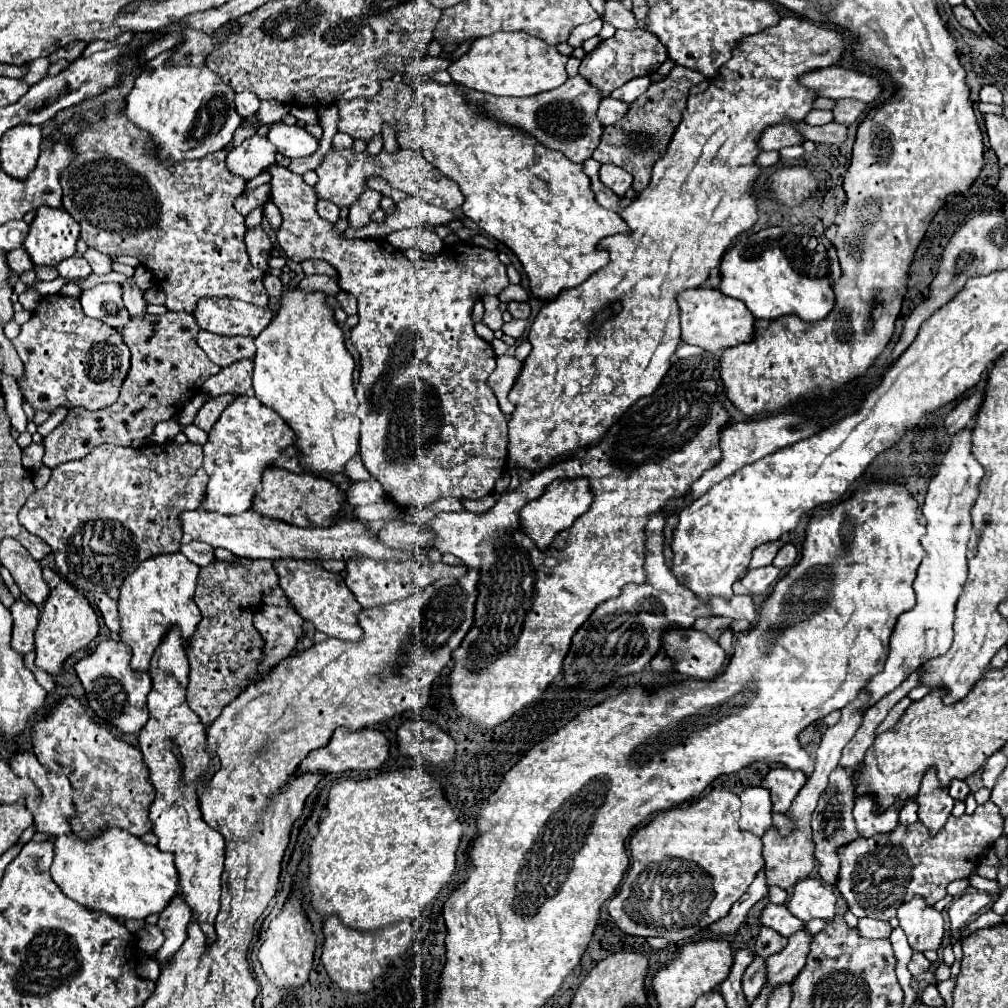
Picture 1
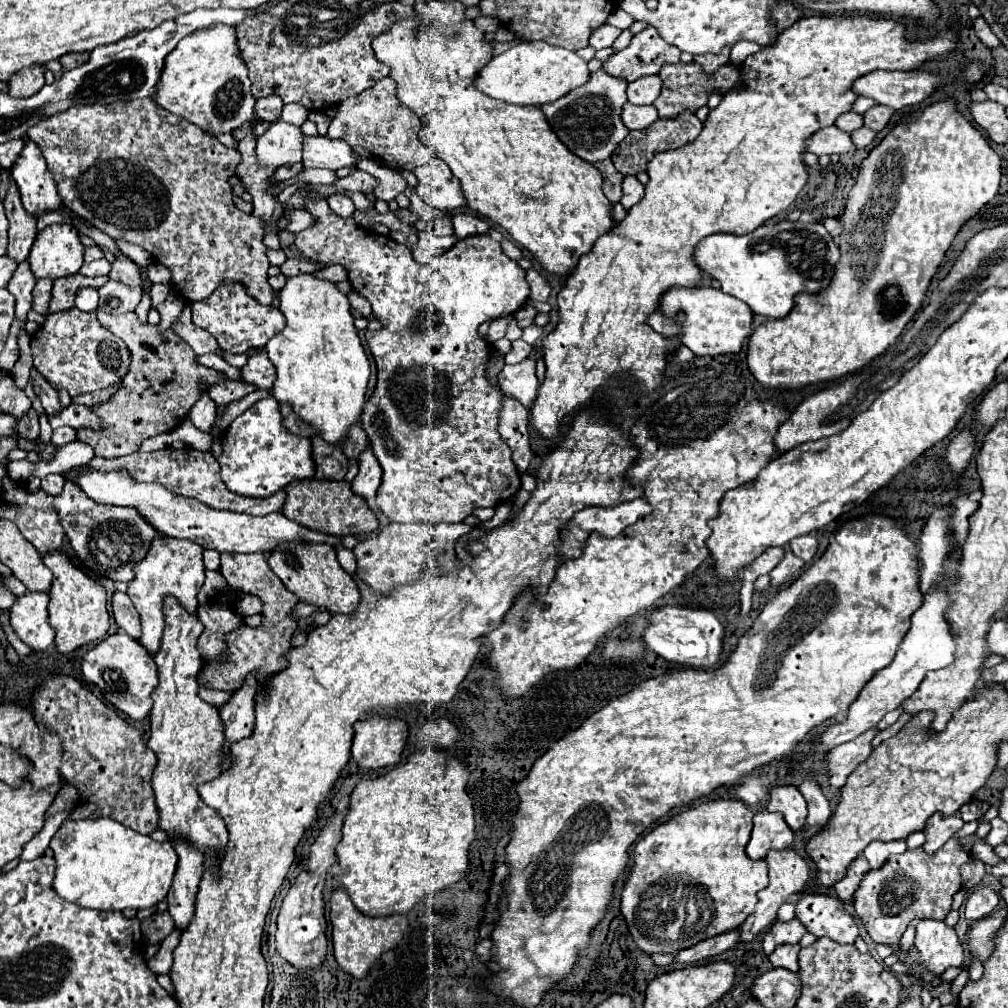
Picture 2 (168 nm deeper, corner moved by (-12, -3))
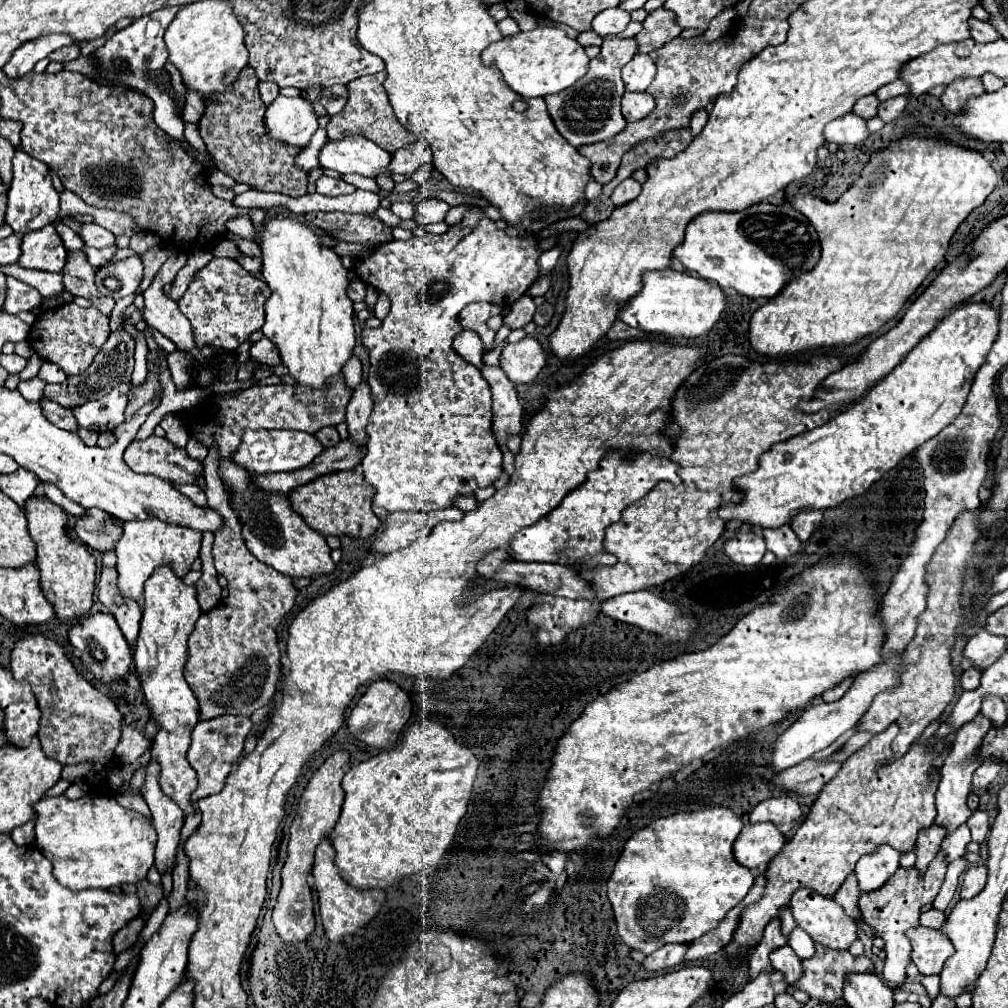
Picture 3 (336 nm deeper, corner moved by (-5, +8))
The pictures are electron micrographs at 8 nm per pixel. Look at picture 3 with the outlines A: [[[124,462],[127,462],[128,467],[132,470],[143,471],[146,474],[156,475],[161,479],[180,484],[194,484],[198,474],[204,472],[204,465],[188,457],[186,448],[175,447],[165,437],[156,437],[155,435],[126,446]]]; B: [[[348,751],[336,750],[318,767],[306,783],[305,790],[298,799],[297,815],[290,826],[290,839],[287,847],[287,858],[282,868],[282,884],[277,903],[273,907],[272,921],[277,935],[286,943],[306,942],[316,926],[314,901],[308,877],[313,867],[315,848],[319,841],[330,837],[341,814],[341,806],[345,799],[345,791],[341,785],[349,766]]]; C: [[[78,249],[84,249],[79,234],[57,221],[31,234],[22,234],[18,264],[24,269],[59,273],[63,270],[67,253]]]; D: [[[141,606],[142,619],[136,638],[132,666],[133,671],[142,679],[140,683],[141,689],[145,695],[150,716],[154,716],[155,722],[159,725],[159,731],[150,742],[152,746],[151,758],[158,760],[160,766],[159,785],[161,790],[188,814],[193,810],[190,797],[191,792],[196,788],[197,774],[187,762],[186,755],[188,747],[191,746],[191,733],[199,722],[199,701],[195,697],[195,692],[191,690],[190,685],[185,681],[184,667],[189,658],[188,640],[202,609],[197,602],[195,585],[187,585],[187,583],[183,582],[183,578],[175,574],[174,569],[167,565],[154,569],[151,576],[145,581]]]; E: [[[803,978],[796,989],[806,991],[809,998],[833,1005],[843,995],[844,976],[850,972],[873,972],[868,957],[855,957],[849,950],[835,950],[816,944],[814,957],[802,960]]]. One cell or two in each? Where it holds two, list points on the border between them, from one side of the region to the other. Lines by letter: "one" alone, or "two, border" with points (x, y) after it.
A: one
B: one
C: two, border (54, 224), (54, 231), (67, 252)
D: one
E: one

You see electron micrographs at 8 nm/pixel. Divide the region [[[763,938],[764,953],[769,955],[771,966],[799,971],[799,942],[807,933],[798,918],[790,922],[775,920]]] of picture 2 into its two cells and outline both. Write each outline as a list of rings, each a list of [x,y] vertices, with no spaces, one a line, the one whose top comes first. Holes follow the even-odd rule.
[[[798,918],[790,920],[790,922],[780,922],[777,919],[768,927],[767,931],[763,938],[764,953],[767,955],[781,944],[799,945],[804,934],[807,933],[806,927],[799,922]]]
[[[781,944],[769,954],[771,966],[786,968],[786,970],[799,971],[799,954],[801,946]]]

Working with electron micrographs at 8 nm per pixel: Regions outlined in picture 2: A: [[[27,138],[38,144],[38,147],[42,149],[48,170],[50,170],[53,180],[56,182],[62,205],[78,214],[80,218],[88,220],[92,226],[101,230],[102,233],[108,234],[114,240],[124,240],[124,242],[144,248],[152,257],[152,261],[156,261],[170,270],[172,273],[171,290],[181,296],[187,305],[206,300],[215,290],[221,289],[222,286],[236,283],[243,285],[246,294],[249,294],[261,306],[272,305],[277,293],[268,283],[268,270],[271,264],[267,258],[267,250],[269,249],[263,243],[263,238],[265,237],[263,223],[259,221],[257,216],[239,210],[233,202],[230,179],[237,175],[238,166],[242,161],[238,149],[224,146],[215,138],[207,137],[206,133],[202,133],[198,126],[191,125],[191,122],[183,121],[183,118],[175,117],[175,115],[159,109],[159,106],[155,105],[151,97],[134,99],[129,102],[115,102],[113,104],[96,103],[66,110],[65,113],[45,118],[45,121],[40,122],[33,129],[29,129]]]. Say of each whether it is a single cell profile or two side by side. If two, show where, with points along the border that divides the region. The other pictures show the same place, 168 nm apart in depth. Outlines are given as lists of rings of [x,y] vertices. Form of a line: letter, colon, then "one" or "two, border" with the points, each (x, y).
A: one

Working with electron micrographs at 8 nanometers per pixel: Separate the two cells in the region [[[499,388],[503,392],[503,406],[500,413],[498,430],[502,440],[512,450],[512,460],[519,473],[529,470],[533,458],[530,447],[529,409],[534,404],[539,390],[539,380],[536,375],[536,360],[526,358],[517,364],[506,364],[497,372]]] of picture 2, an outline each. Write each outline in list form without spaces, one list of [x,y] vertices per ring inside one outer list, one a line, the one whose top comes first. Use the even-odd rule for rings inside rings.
[[[526,358],[517,364],[504,363],[497,372],[497,380],[503,393],[520,402],[526,409],[531,409],[539,390],[534,358]]]
[[[503,393],[503,406],[498,430],[502,440],[512,450],[512,460],[519,473],[529,470],[533,458],[530,447],[529,409]]]

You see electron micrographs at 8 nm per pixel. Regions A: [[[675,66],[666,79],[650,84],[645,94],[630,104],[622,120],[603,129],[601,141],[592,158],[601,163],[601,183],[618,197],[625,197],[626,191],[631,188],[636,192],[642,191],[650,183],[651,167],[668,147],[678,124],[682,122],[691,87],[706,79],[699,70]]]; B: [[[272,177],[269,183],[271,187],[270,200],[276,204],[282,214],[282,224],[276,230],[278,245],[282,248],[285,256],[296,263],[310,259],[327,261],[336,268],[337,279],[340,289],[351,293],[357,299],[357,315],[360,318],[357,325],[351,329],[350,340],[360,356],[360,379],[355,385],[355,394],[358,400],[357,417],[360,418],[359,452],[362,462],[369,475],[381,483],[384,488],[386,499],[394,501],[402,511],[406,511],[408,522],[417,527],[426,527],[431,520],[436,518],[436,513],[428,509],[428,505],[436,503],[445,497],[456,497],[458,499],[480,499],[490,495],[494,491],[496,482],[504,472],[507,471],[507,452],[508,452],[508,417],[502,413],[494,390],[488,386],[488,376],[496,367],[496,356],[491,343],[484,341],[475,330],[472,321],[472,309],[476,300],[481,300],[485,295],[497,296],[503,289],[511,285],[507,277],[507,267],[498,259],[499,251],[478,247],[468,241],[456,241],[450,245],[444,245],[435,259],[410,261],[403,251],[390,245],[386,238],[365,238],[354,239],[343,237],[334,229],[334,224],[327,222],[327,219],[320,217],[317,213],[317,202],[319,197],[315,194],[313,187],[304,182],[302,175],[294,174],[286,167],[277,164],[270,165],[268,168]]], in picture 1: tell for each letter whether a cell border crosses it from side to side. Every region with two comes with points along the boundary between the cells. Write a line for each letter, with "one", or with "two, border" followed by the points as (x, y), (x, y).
A: two, border (601, 164), (610, 162), (621, 166), (632, 178), (633, 187)
B: one

